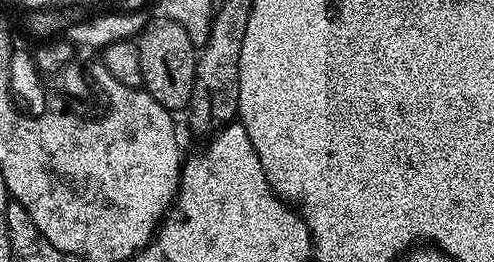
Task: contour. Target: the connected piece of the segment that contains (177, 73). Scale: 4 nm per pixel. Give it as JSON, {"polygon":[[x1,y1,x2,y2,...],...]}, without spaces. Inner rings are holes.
{"polygon":[[164,16,157,19,136,39,139,48,139,64,143,68,141,86,163,108,171,112,184,111,191,100,191,92,195,88,195,72,197,71,198,47,193,45,191,36,175,24,175,20]]}

